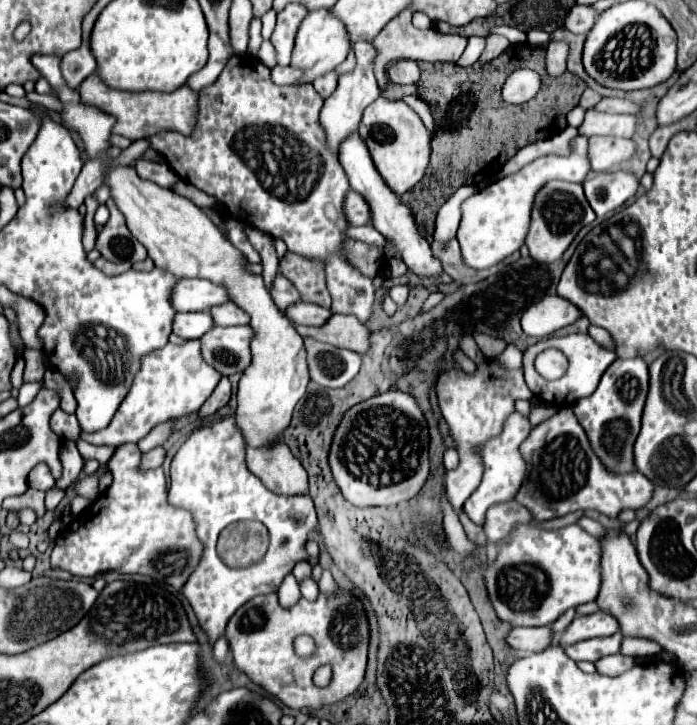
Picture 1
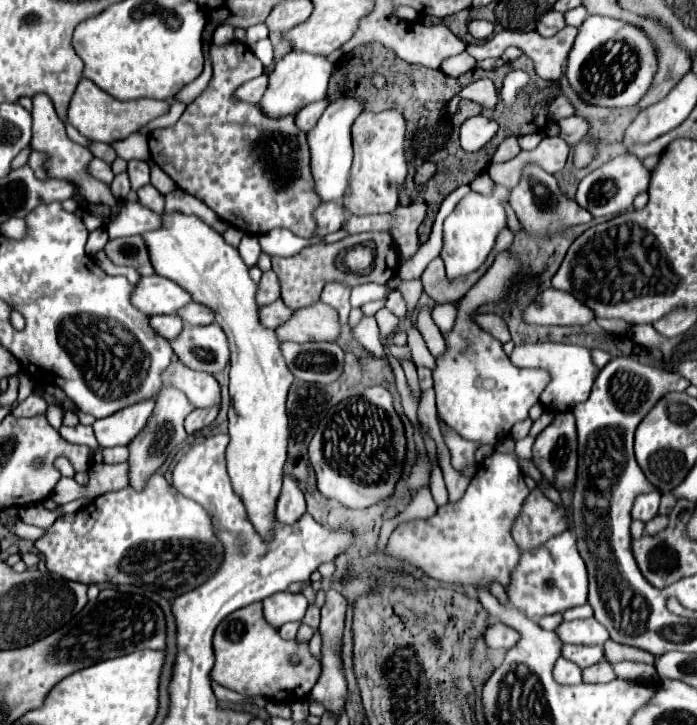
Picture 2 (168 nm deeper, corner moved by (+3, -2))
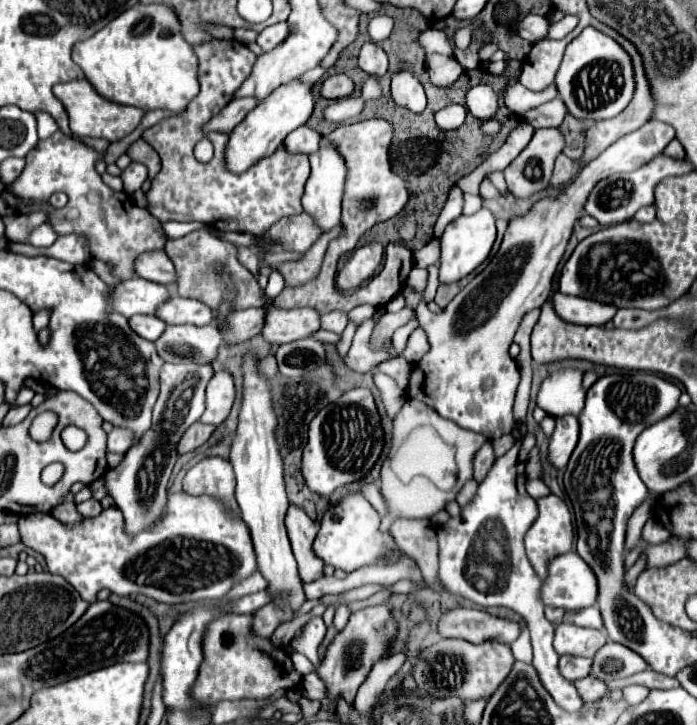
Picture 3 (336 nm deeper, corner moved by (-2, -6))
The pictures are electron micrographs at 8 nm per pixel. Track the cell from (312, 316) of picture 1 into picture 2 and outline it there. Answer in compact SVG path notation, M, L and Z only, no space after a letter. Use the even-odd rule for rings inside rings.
M280 299L276 303L270 303L268 307L260 307L260 321L264 321L264 327L268 327L268 329L276 329L290 315L292 315L292 311Z

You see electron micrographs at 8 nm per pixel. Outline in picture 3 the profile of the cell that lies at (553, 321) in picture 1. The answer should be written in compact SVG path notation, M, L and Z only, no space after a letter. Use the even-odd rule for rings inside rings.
M559 291L553 295L551 303L553 303L557 317L573 325L599 325L601 327L601 325L607 325L617 311L615 307L589 301L583 297L563 295Z

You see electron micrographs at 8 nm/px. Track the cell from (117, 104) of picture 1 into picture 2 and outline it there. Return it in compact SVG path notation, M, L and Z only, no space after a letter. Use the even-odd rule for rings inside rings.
M80 79L72 101L68 109L68 123L76 127L82 135L86 135L92 141L102 141L102 143L112 143L126 139L128 135L136 133L140 127L144 127L148 121L168 113L168 103L166 101L156 101L156 99L136 99L136 101L116 101L108 93L104 93L100 87L96 87L88 79Z

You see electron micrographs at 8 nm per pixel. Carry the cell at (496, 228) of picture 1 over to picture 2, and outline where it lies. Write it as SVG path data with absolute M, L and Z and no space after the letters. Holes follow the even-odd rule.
M498 185L490 197L484 197L484 195L472 191L458 203L454 213L446 217L444 245L442 245L440 257L444 261L446 275L450 279L468 275L468 273L476 271L486 261L488 253L494 247L498 231L506 227L506 213L504 213L504 207L500 205L500 197L508 197L508 195L510 195L510 191L502 185Z

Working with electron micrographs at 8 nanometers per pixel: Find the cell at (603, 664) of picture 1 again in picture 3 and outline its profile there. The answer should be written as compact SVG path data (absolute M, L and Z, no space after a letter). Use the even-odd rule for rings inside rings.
M585 677L581 681L575 681L577 691L581 691L583 701L597 701L603 695L607 695L607 683L597 677Z

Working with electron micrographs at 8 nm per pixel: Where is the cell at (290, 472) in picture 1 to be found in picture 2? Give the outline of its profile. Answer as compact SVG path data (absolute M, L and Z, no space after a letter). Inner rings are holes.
M284 477L284 485L282 485L282 495L276 503L276 519L284 525L292 525L296 523L302 515L306 513L306 501L302 491L298 489L296 481L292 477Z

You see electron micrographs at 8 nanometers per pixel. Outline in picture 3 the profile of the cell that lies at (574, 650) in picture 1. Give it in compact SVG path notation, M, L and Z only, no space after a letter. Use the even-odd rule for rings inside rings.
M561 655L559 657L559 671L569 681L577 681L577 679L587 677L591 673L591 665L593 665L593 659L575 657L575 655Z

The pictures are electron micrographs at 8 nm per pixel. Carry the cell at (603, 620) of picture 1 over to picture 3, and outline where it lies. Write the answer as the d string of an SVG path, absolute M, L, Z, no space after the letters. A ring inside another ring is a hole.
M563 621L555 629L553 647L559 655L579 655L595 657L595 653L607 643L607 633L601 629L577 627L569 621Z

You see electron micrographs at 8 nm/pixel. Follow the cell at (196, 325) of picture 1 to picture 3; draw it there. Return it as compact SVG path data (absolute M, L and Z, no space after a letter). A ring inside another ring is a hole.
M135 315L129 319L129 325L133 327L133 331L137 335L141 335L149 341L157 341L163 335L163 331L167 329L167 323L155 315Z

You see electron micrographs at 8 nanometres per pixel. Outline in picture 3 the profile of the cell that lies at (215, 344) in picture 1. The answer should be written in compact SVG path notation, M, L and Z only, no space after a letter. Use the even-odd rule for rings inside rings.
M169 325L165 335L155 341L159 355L167 363L193 363L193 365L211 365L217 355L219 347L223 345L221 331L217 325Z

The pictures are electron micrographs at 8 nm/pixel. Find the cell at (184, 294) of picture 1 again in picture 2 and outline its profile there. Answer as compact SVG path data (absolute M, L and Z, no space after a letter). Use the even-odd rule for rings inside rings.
M160 275L140 277L132 291L132 305L146 315L170 315L190 301L192 297L182 287Z

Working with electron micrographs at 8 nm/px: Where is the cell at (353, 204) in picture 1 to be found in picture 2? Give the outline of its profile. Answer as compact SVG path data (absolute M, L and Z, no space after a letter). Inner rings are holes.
M320 203L320 207L316 207L314 219L316 219L316 237L324 237L342 227L346 211L338 203Z

